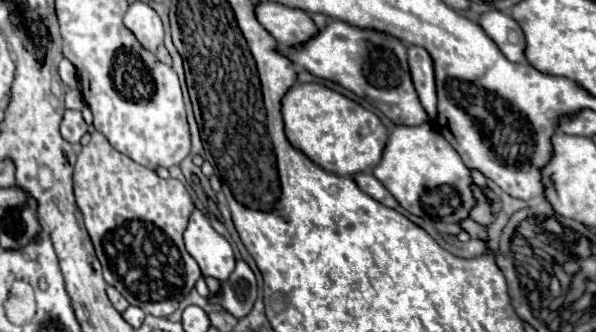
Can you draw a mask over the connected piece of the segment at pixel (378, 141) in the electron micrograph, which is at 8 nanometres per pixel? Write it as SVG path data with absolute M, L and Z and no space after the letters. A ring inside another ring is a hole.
M295 83L281 99L289 143L313 163L335 175L355 175L373 169L383 153L387 129L379 117L321 83Z

